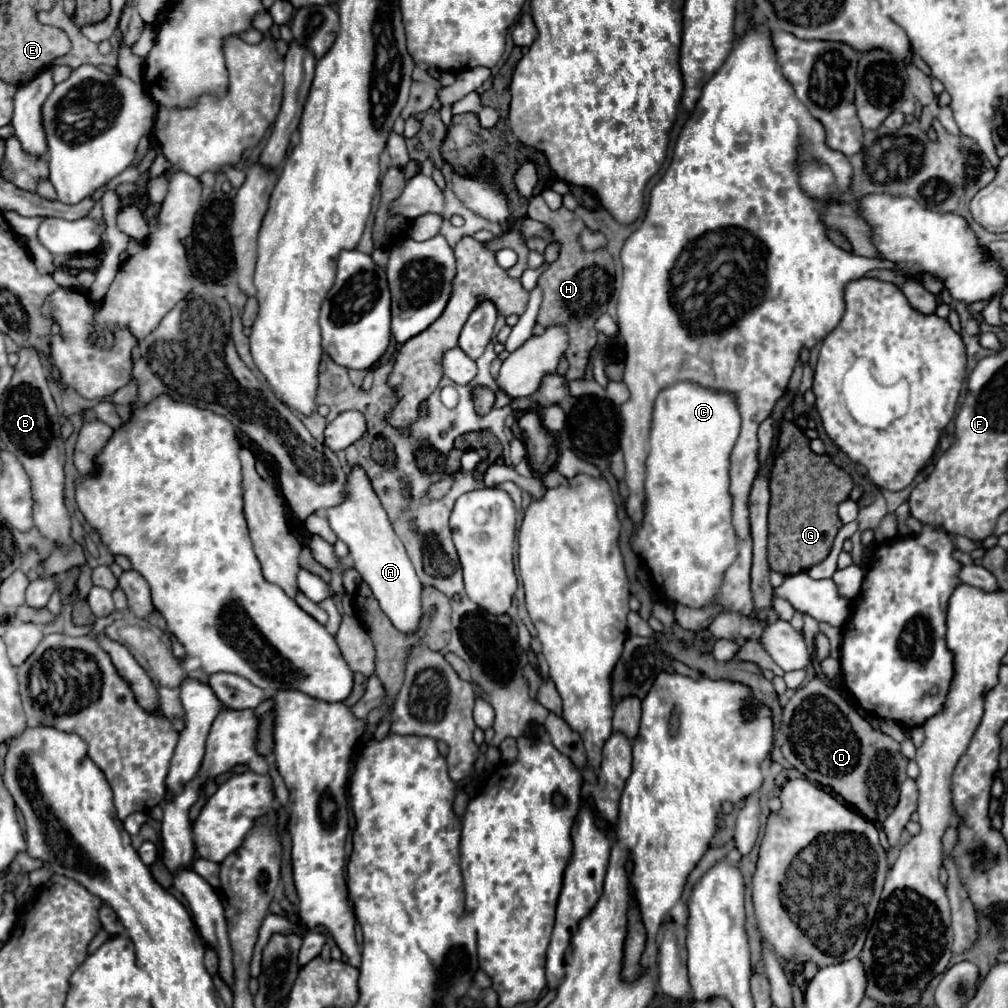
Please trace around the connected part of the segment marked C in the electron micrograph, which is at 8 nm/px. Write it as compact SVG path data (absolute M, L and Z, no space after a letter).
M677 382L661 390L655 400L653 426L651 426L651 450L647 456L645 478L645 518L643 526L633 534L631 548L639 554L655 584L663 594L689 608L703 608L711 604L717 588L721 586L725 568L737 558L737 538L731 526L731 496L729 496L729 452L739 436L741 416L735 400L729 394L709 392L699 384Z

